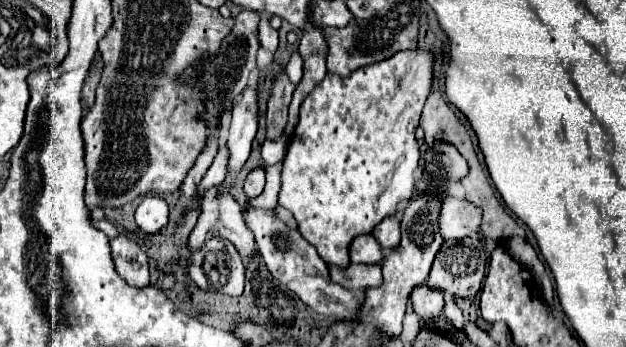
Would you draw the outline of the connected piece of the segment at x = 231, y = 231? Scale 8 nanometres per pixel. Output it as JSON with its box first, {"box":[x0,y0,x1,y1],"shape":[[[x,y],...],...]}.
{"box":[188,188,256,256],"shape":[[[214,188],[206,190],[204,194],[202,214],[188,238],[188,254],[202,248],[202,244],[212,236],[222,236],[230,240],[242,256],[252,256],[256,252],[254,236],[246,228],[242,208],[230,194],[216,198]]]}

